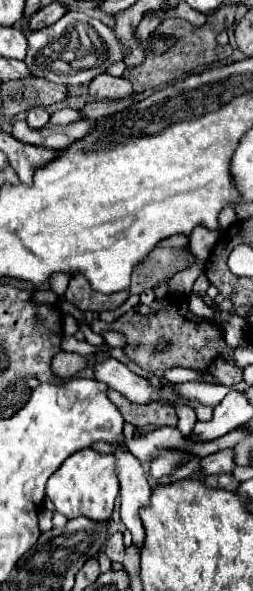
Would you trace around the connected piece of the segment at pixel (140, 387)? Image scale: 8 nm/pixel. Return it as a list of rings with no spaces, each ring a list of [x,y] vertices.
[[[106,358],[104,362],[96,362],[96,372],[94,372],[96,380],[102,380],[104,384],[108,384],[112,390],[122,392],[128,400],[144,404],[150,400],[168,400],[172,406],[176,404],[188,404],[192,406],[192,402],[184,402],[180,400],[176,394],[172,394],[170,390],[162,388],[160,392],[142,376],[134,374],[126,364],[122,364],[116,358]]]

